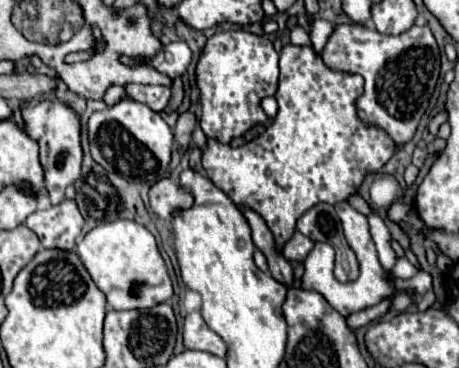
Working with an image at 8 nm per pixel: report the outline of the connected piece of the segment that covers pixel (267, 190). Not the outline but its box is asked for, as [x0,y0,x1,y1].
[201,44,397,248]

